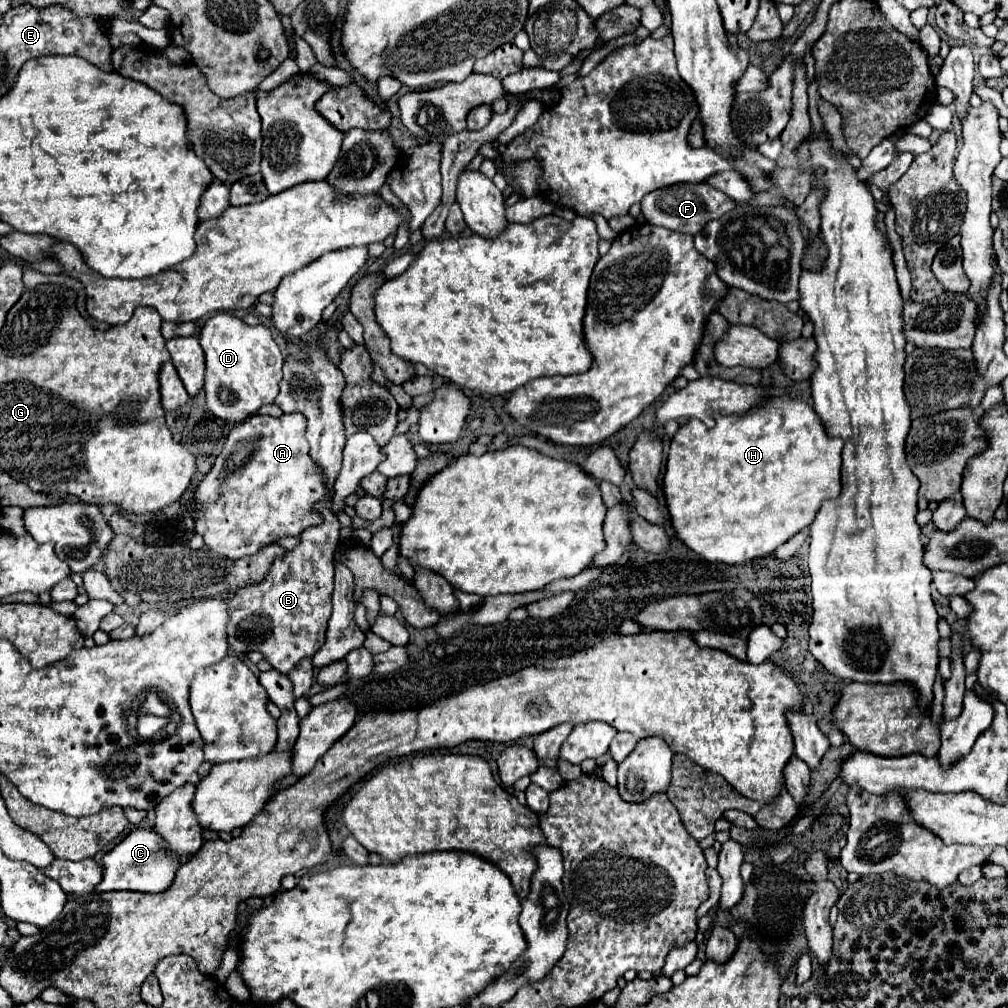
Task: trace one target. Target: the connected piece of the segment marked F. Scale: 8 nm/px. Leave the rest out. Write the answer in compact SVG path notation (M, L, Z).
M698 182L698 184L674 184L674 186L668 186L668 188L654 190L654 192L646 194L646 198L640 202L640 206L642 206L642 214L646 216L648 224L664 226L668 230L694 236L704 228L706 222L722 218L736 204L734 204L732 198L724 196L724 192L712 188L706 182Z

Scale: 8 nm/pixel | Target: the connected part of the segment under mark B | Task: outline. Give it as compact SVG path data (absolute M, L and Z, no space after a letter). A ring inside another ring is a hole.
M332 496L328 500L320 500L314 504L314 510L322 514L324 522L320 526L306 528L300 534L300 544L294 550L284 552L284 556L276 558L270 572L264 576L260 584L254 586L242 586L236 590L236 594L228 600L228 612L230 620L226 626L228 632L228 644L230 650L236 654L246 652L262 652L264 660L270 662L270 666L282 674L288 674L300 658L314 656L326 638L326 626L332 612L332 588L334 588L334 552L340 542L340 522L336 514L332 512Z

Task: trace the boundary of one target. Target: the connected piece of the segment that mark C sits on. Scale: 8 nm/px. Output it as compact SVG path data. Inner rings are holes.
M136 828L132 830L120 844L116 844L102 858L102 882L96 886L98 892L110 890L130 890L130 892L146 892L160 894L170 888L176 876L176 860L162 852L164 842L156 834L154 828Z

